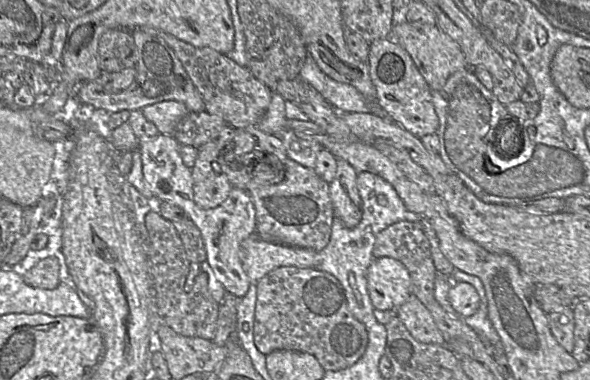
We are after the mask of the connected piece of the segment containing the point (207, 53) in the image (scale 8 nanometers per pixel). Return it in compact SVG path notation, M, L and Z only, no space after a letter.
M138 27L132 31L134 30L142 30L161 38L174 51L204 101L205 109L200 112L215 115L236 128L256 125L263 117L273 91L257 79L247 67L210 48L193 46L154 28Z

